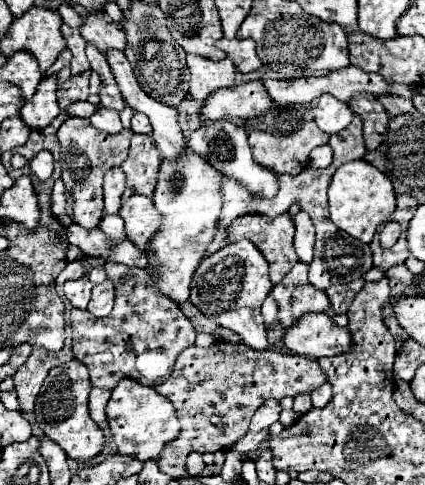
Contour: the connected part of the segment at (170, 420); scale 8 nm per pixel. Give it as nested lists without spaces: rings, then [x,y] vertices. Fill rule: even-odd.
[[[123,379],[113,389],[105,413],[107,413],[107,423],[109,423],[113,443],[117,445],[119,453],[135,457],[141,463],[149,459],[159,461],[163,447],[173,443],[181,433],[173,403],[167,401],[167,397],[161,397],[155,389],[147,389],[131,379]]]

